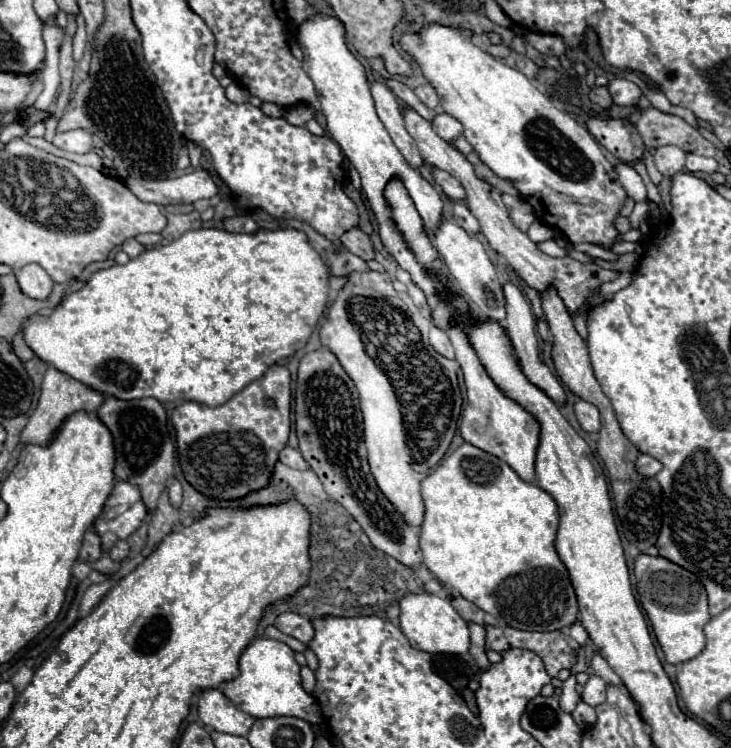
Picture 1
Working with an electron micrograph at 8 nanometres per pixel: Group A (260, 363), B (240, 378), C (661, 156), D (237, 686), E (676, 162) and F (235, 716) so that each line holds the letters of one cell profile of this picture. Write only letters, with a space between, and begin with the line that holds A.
A B
C E
D
F

